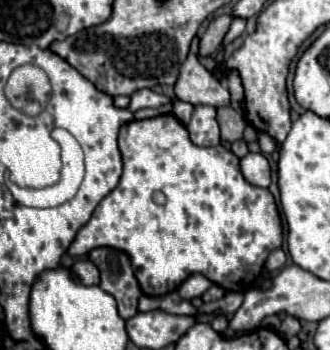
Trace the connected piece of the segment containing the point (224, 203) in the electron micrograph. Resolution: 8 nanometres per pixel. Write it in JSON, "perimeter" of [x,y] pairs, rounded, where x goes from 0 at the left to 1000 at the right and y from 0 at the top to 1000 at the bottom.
{"perimeter":[[[515,323],[370,357],[358,414],[376,460],[364,523],[297,580],[206,723],[267,729],[285,706],[345,706],[388,723],[436,843],[503,843],[582,780],[606,780],[691,831],[752,831],[794,780],[818,717],[855,706],[855,631],[824,551],[758,529],[727,494],[721,449],[685,420],[588,414],[564,363]]]}

